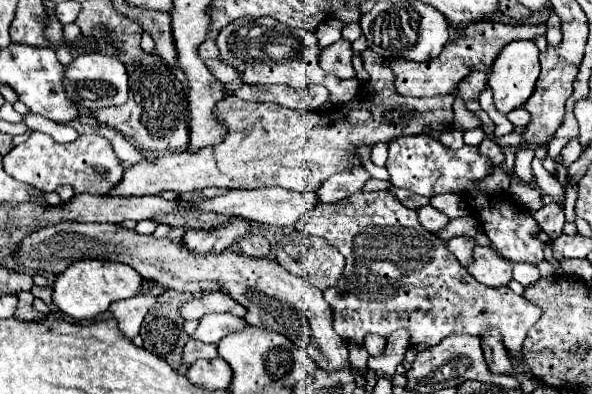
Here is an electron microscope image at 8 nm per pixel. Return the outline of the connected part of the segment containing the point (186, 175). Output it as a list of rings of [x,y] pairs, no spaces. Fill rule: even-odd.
[[[364,49],[360,53],[362,63],[370,79],[360,85],[358,95],[352,103],[344,103],[338,109],[324,111],[304,111],[304,109],[288,109],[278,103],[258,103],[258,101],[244,101],[240,97],[228,95],[220,99],[214,107],[214,117],[218,123],[226,127],[226,137],[218,145],[204,147],[196,153],[180,151],[180,153],[166,153],[160,155],[156,161],[142,161],[132,165],[124,171],[124,177],[110,195],[130,197],[130,195],[158,195],[162,191],[176,191],[180,195],[200,191],[206,187],[226,187],[226,189],[256,189],[256,187],[284,187],[290,191],[316,191],[328,177],[334,173],[350,171],[354,167],[362,167],[362,157],[358,147],[374,147],[376,143],[390,143],[402,135],[422,135],[430,129],[442,133],[454,121],[454,95],[448,97],[396,97],[392,93],[392,73],[380,65],[380,55],[372,49]]]

